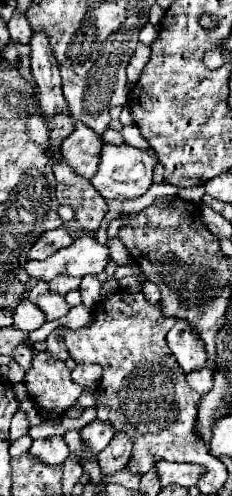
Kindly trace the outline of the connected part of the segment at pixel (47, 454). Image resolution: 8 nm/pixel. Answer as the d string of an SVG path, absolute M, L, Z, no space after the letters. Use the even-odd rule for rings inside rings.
M49 437L49 439L35 439L31 449L31 455L43 459L45 463L63 463L69 457L69 447L63 437Z

